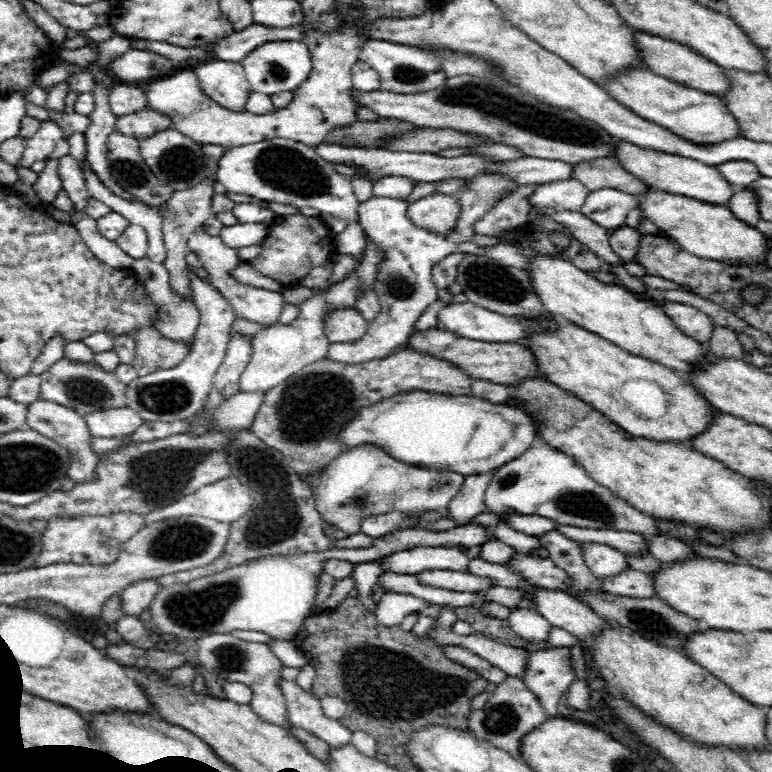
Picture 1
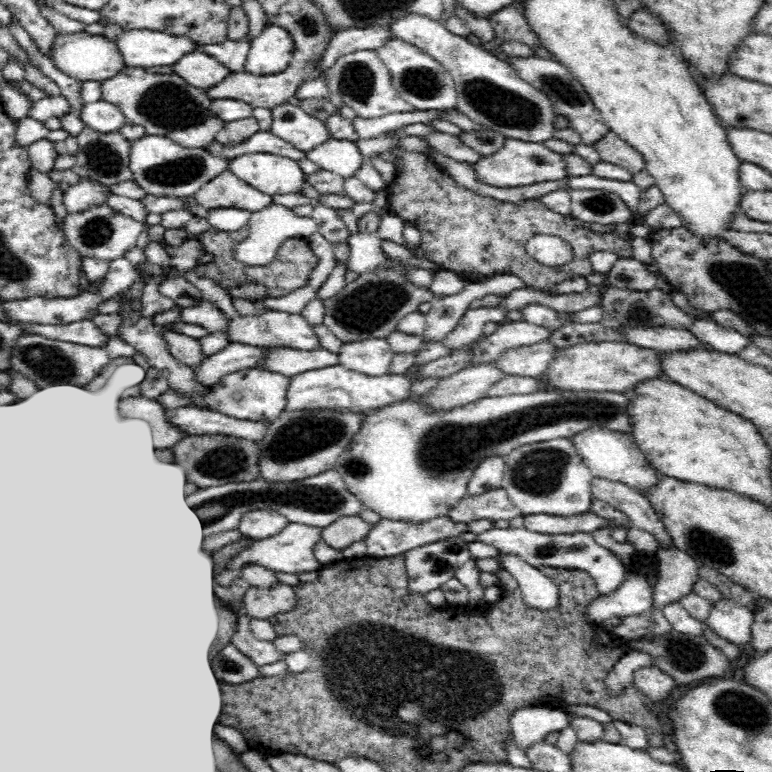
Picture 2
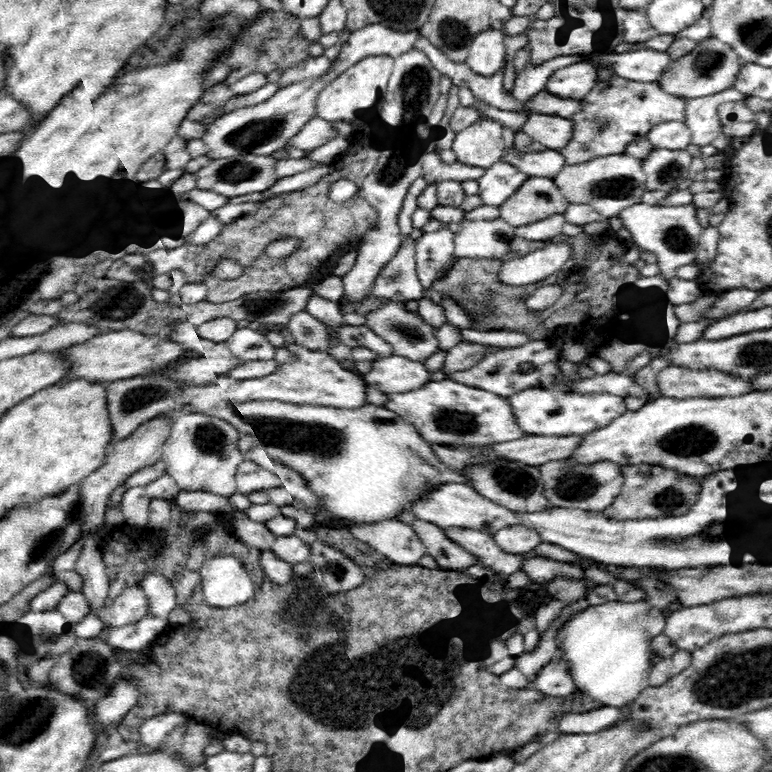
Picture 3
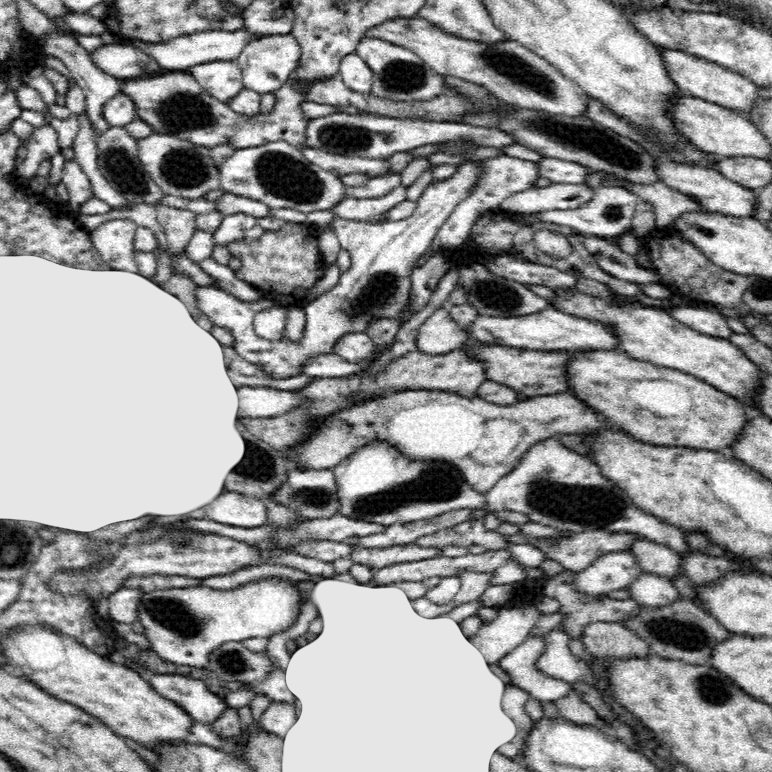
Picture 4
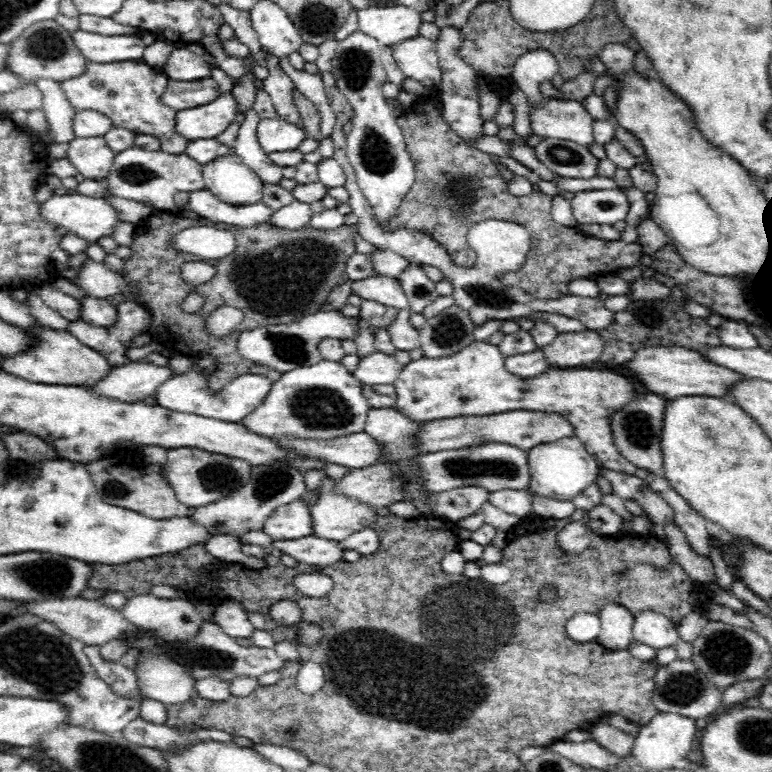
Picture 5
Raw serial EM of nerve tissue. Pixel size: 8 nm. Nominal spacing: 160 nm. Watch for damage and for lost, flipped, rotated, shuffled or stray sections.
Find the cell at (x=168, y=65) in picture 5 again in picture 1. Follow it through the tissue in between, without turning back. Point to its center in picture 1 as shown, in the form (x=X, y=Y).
(x=226, y=84)

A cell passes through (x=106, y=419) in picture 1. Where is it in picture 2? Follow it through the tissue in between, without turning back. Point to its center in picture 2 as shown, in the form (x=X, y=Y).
(x=195, y=421)

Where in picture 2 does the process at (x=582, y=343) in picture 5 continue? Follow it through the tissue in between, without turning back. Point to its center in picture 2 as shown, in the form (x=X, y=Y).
(x=534, y=361)

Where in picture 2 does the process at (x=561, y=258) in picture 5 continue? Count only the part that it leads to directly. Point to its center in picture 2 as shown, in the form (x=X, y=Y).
(x=467, y=233)

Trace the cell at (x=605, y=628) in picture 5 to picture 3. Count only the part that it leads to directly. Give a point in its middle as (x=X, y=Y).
(x=160, y=593)

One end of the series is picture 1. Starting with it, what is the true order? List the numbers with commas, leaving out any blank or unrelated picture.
1, 4, 2, 3, 5

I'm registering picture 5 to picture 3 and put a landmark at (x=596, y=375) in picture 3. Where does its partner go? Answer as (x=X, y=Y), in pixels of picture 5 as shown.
(x=186, y=363)

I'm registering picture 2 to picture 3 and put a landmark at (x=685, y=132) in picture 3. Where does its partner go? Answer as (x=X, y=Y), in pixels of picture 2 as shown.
(x=81, y=116)

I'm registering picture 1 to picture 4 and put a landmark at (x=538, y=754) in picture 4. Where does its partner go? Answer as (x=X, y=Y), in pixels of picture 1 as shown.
(x=554, y=758)

